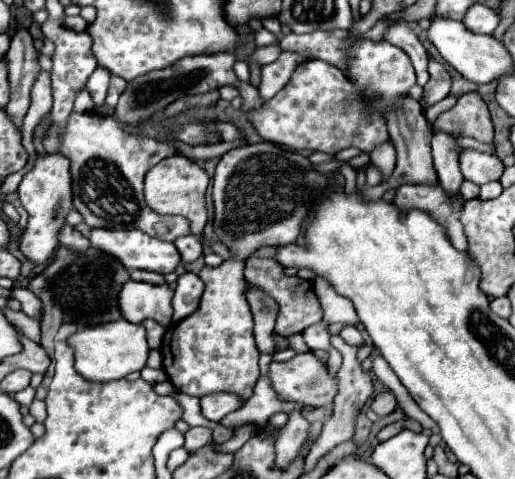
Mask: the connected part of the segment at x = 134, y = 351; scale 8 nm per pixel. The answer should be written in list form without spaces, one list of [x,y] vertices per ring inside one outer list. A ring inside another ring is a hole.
[[[125,319],[103,323],[99,327],[85,327],[71,335],[71,347],[75,349],[75,369],[89,381],[117,381],[133,371],[141,371],[147,365],[149,345],[143,325],[129,323]]]

